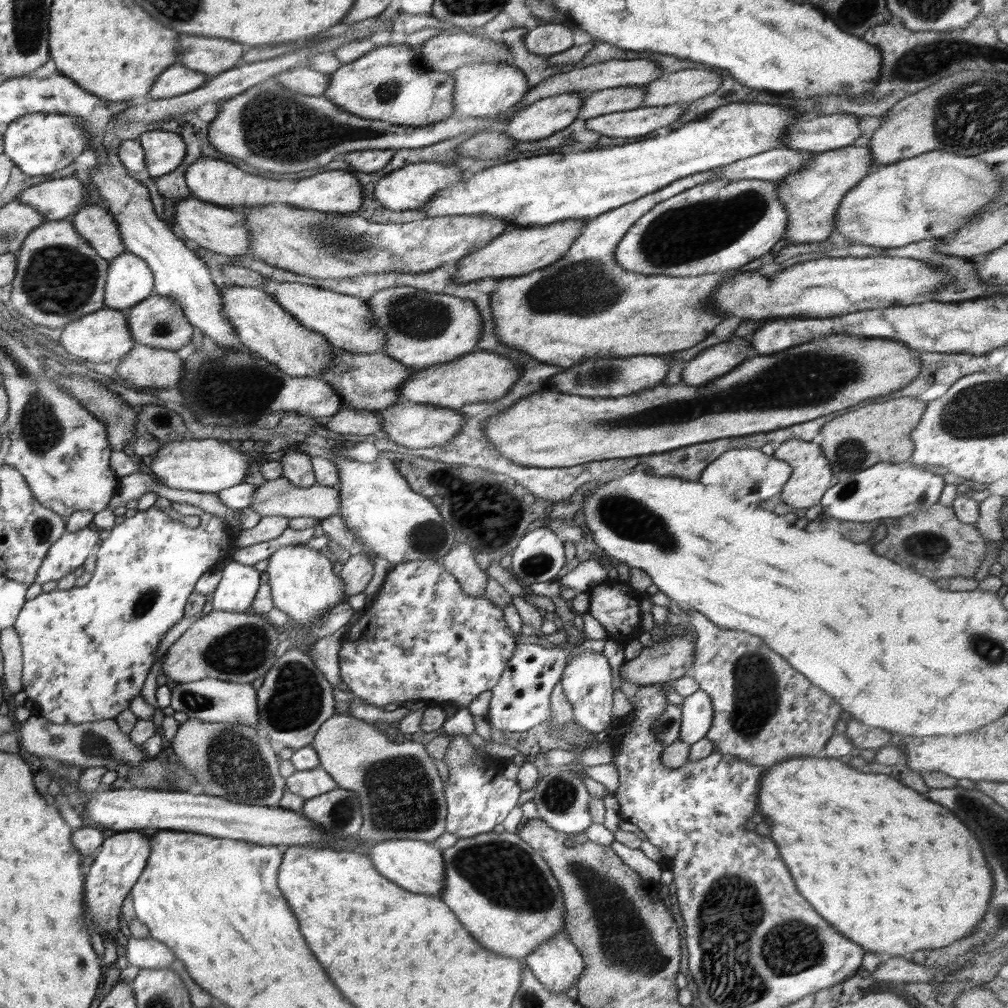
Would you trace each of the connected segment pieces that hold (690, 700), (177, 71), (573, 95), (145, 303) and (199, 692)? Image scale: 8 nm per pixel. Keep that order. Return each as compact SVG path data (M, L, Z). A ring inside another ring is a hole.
M702 689L685 698L682 705L682 719L679 732L680 741L694 744L706 737L714 720L714 709L710 696Z
M174 63L157 77L154 85L150 87L147 98L160 100L180 96L205 85L211 78Z
M568 92L538 100L510 118L503 132L516 143L546 138L574 122L586 96L584 92Z
M152 294L128 308L125 313L129 322L130 334L133 335L135 344L177 351L192 340L192 333L195 328L186 320L181 305L174 299Z
M204 678L194 682L177 683L171 692L170 706L184 712L188 718L204 722L230 722L258 727L257 690L252 683L234 683L216 678Z

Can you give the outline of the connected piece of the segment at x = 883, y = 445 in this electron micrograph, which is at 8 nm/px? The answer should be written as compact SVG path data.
M906 396L885 402L867 402L863 407L829 420L820 430L824 436L821 448L824 457L830 461L835 478L858 474L878 462L908 463L914 453L911 433L919 426L928 402L918 397Z

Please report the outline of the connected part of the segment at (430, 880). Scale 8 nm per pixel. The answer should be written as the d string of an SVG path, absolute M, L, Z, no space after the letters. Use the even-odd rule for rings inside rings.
M386 839L366 852L374 868L398 886L414 894L441 897L444 889L444 860L442 851L428 842L414 839Z

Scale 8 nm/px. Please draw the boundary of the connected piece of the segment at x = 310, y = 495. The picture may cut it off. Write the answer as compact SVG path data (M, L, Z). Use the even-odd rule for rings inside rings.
M286 478L268 481L257 487L257 492L252 496L250 508L263 516L286 516L296 518L307 516L312 518L328 518L338 513L340 508L340 490L336 487L316 484L311 488L293 486Z

